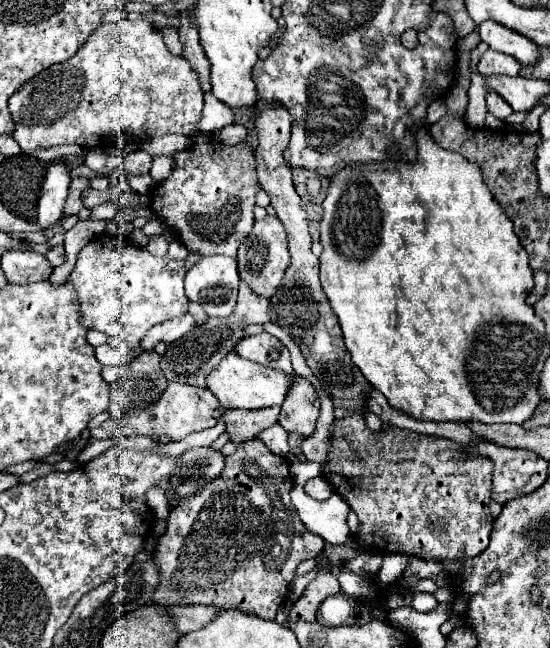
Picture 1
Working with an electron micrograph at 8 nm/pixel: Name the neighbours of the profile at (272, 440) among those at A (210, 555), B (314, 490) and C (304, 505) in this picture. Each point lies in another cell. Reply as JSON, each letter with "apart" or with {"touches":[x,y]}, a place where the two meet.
{"A":{"touches":[269,448]},"B":"apart","C":"apart"}

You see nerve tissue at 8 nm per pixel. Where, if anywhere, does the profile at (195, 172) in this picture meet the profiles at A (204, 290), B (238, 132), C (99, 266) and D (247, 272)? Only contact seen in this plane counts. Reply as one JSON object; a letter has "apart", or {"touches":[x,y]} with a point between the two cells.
{"A":{"touches":[220,254]},"B":{"touches":[230,145]},"C":{"touches":[197,253]},"D":{"touches":[243,238]}}

